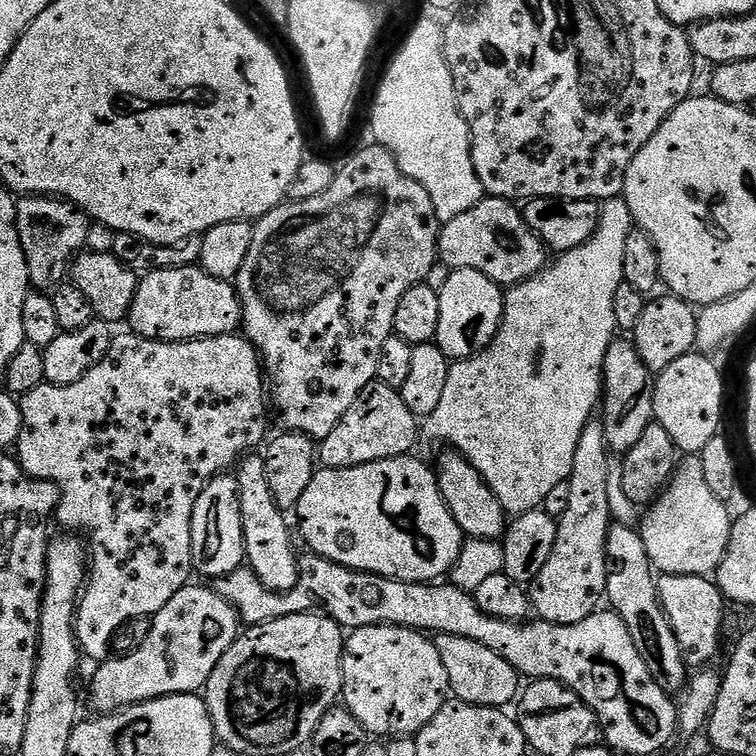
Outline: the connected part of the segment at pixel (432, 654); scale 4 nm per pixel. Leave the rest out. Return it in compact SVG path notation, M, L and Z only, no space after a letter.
M375 624L357 628L347 633L344 641L344 691L343 707L347 708L364 729L376 738L395 738L397 736L415 737L416 733L442 710L450 696L446 666L438 658L435 643L423 631L414 628L400 628L396 624Z

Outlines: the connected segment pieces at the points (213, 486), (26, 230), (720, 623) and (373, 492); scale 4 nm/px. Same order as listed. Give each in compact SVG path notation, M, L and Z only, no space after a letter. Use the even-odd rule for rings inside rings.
M221 474L209 480L198 494L192 515L192 567L197 573L211 578L229 576L245 563L242 506L235 475Z
M24 196L16 200L16 225L26 254L28 283L36 290L55 290L65 283L70 261L86 245L90 217L69 200L54 196Z
M665 576L657 579L658 598L664 607L666 618L678 638L678 646L689 661L697 660L700 666L708 666L720 648L724 636L724 608L726 601L715 579L707 576Z
M409 454L386 458L353 468L321 467L294 510L294 516L300 519L300 532L312 547L309 549L315 555L325 556L347 568L391 580L427 584L447 577L459 565L456 563L460 560L466 537L444 504L436 485L435 471L414 457Z

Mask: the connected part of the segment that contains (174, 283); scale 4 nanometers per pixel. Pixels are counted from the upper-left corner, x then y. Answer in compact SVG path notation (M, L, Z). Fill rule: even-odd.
M189 266L187 268L153 268L152 271L147 273L136 285L134 302L132 303L132 309L128 311L127 323L129 325L132 324L131 331L135 333L135 335L145 336L147 340L199 340L206 336L227 336L235 333L242 324L240 319L240 295L236 293L235 283L214 278L199 266Z

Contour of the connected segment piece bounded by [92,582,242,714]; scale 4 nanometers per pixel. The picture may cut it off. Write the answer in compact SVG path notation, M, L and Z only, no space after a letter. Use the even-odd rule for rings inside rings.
M196 582L189 583L187 588L178 590L178 594L174 594L174 598L170 598L170 602L166 602L166 606L162 606L162 610L158 610L158 614L152 617L150 634L146 638L146 642L142 642L142 646L138 646L138 650L117 655L115 658L109 658L97 667L100 669L92 676L92 704L97 708L95 711L100 714L117 712L119 708L129 708L135 704L157 700L163 696L187 696L189 694L199 693L204 685L208 683L210 674L214 674L214 666L218 666L222 654L226 654L226 650L230 650L230 646L235 642L241 628L242 621L240 615L234 610L234 606L230 602L226 602L226 598L220 596L215 587L208 586L208 588L199 588Z

